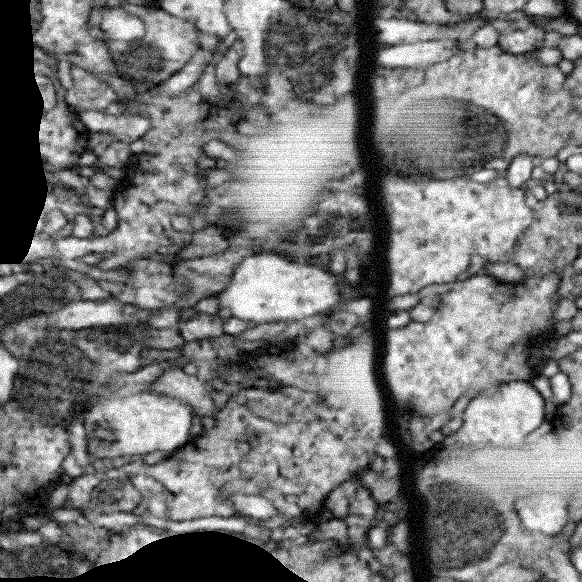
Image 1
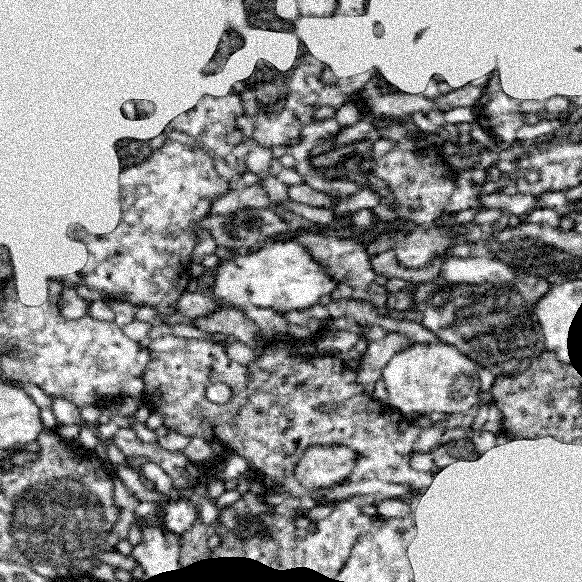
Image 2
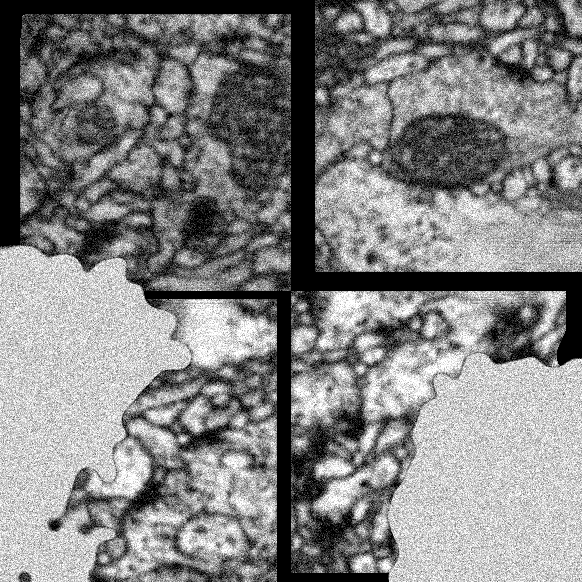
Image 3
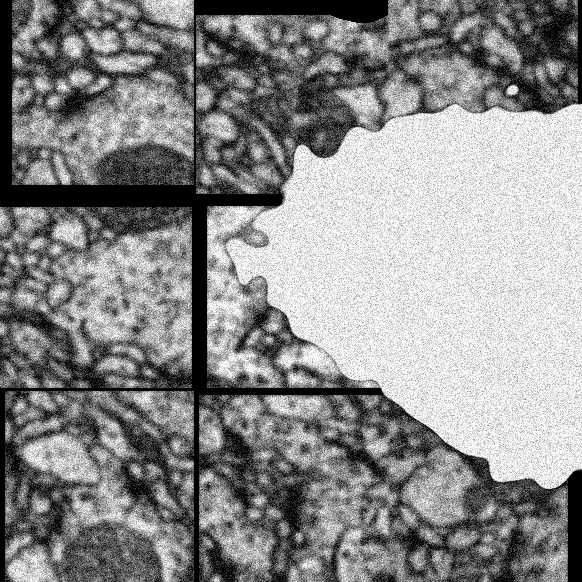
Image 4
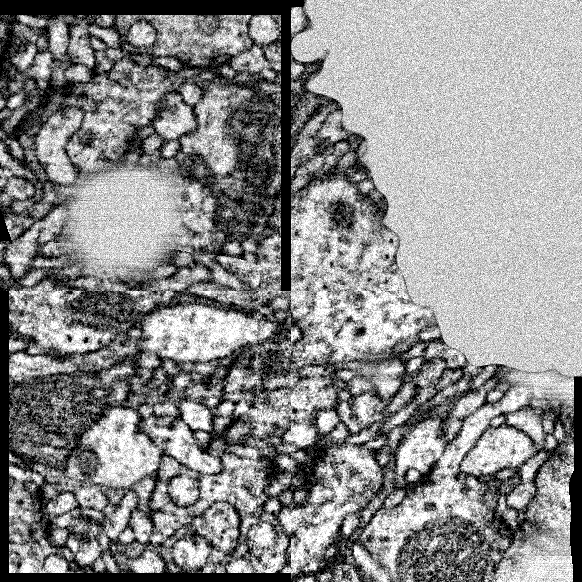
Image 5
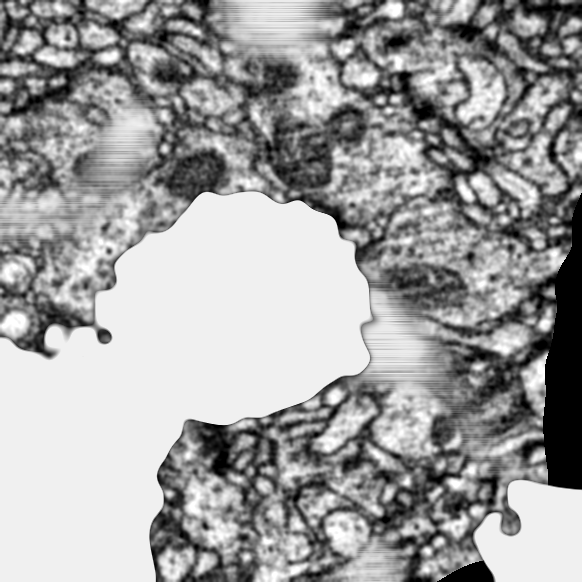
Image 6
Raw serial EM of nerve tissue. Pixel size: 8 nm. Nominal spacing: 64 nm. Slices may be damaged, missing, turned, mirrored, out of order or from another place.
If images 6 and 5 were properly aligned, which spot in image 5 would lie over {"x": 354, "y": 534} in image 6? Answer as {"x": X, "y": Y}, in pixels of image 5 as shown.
{"x": 185, "y": 557}

